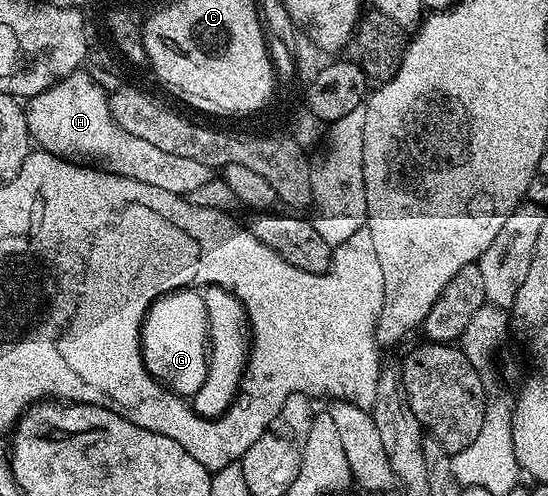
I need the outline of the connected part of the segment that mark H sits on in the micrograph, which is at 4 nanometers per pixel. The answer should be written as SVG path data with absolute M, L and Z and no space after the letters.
M85 70L72 72L58 84L53 84L47 90L28 97L24 105L25 121L32 143L38 149L50 152L53 156L62 158L81 158L90 156L93 160L102 160L104 167L119 176L135 178L135 182L147 182L147 186L159 186L159 190L167 190L176 196L192 197L192 192L201 192L209 184L209 179L215 176L214 169L203 166L203 162L194 162L192 158L179 158L179 154L167 154L167 150L159 150L152 142L144 138L135 138L135 134L127 134L123 126L115 122L109 109L109 98L106 89L99 87L96 75Z

